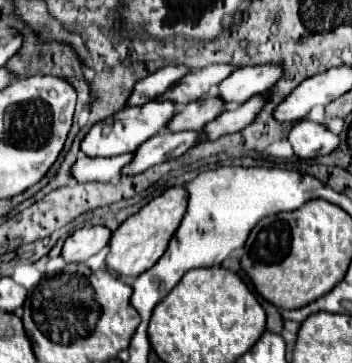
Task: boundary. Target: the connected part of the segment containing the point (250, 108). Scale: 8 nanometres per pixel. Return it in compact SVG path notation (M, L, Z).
M253 96L251 100L247 100L239 108L221 112L221 116L217 116L217 120L211 120L201 130L201 132L205 132L205 140L217 140L219 136L233 134L233 132L239 132L245 126L249 126L255 120L255 116L259 114L263 100L265 100L265 96Z

